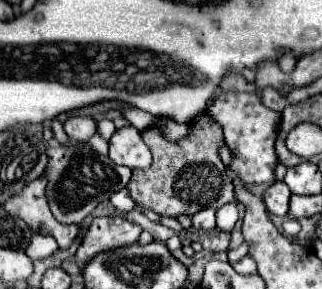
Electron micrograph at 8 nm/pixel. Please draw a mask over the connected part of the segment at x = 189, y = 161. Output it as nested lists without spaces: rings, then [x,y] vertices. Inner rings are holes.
[[[202,114],[194,120],[192,132],[180,142],[168,142],[156,128],[142,132],[142,140],[152,150],[152,166],[146,170],[134,170],[128,182],[128,192],[138,204],[138,208],[152,210],[160,216],[192,216],[204,208],[218,210],[220,206],[234,202],[234,182],[220,158],[220,148],[224,146],[224,136],[220,126]]]

